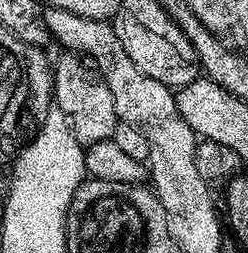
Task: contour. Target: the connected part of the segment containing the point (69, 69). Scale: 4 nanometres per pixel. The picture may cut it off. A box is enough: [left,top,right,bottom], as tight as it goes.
[53,52,117,144]

